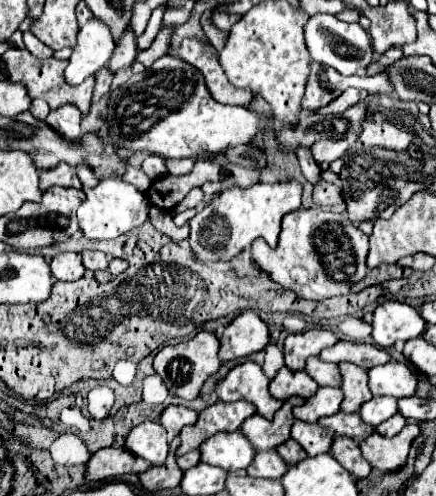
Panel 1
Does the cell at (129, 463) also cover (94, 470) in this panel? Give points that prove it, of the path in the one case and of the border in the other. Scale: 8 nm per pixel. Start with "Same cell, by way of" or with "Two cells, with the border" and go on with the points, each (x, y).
Same cell, by way of (110, 461)

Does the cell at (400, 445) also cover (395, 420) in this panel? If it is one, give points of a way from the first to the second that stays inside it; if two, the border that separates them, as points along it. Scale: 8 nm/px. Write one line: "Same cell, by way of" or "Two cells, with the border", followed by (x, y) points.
Two cells, with the border (375, 429), (378, 433), (380, 433), (381, 436), (392, 438), (398, 435), (400, 431), (402, 431), (402, 429), (407, 425), (408, 421)

